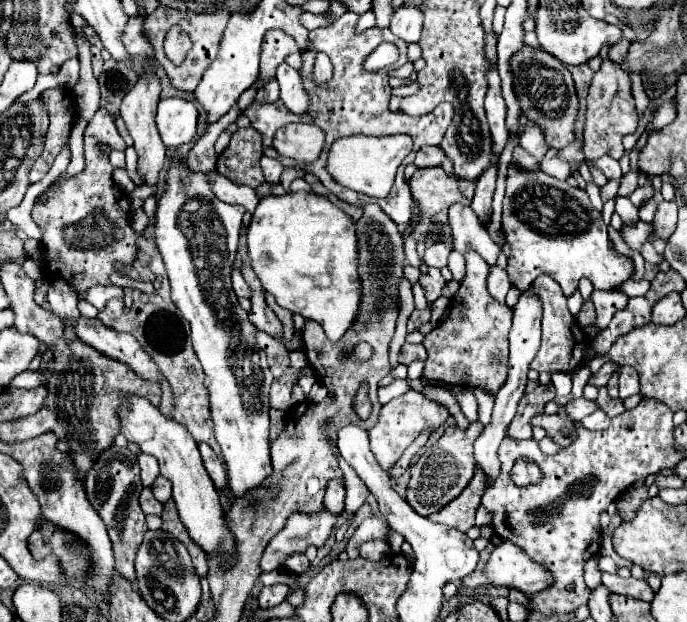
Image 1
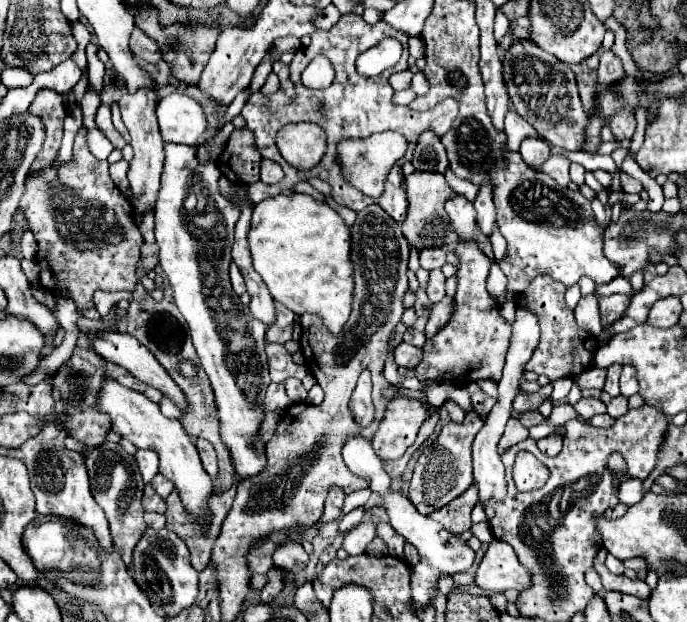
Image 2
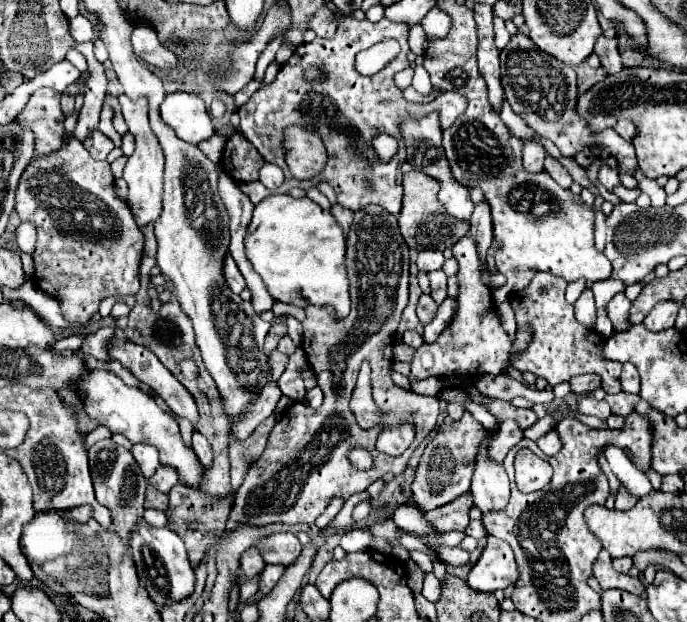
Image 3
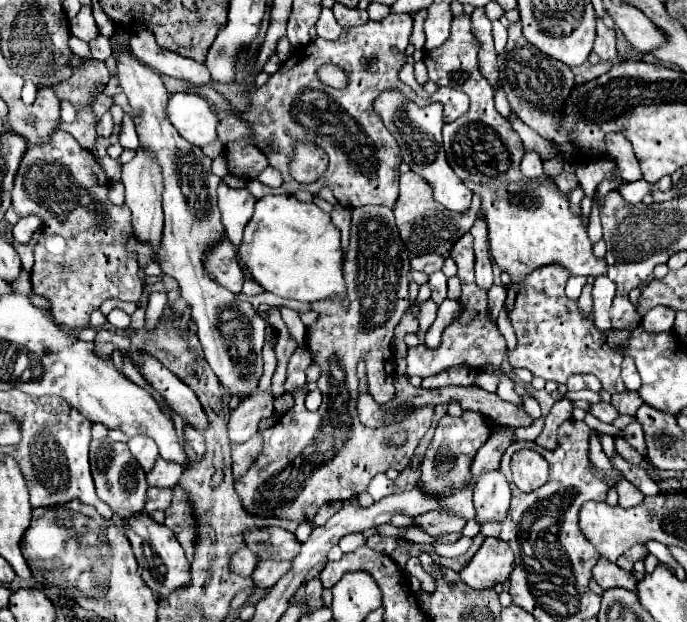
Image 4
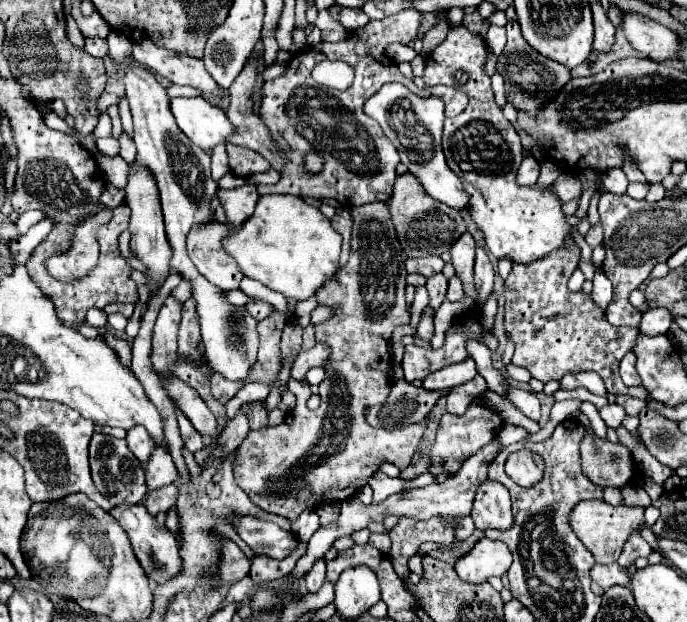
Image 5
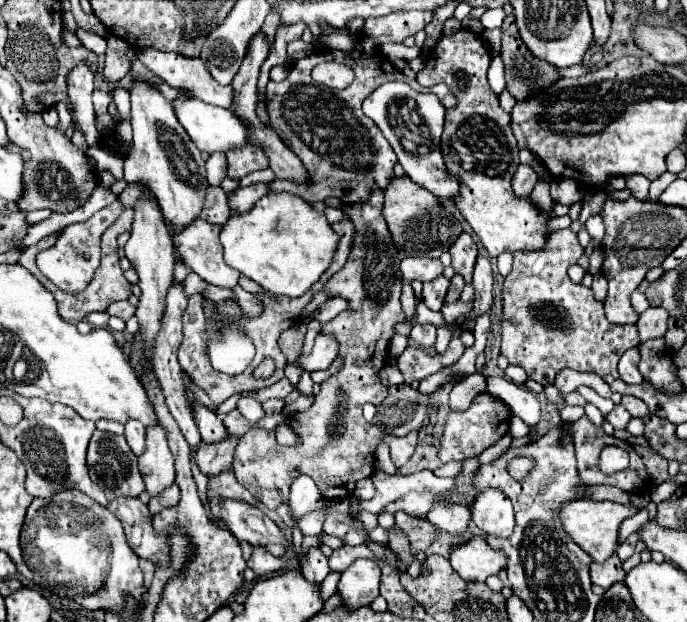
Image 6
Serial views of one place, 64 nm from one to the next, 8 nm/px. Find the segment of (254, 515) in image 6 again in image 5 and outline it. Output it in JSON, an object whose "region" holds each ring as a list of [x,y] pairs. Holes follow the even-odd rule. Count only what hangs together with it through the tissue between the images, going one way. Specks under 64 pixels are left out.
{"region":[[[240,516],[240,520],[236,520],[236,524],[232,526],[238,532],[238,536],[254,550],[254,554],[264,554],[282,560],[298,544],[298,540],[290,532],[282,530],[274,522],[256,516]]]}

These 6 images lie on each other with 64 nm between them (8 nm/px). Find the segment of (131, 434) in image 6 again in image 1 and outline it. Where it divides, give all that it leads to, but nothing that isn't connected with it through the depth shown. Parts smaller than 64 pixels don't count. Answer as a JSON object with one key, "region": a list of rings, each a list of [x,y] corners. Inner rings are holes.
{"region":[[[140,452],[138,454],[138,464],[140,464],[140,470],[142,470],[142,474],[140,474],[142,484],[144,486],[150,486],[156,480],[156,476],[160,474],[158,472],[158,460],[154,456],[148,456],[148,454]]]}

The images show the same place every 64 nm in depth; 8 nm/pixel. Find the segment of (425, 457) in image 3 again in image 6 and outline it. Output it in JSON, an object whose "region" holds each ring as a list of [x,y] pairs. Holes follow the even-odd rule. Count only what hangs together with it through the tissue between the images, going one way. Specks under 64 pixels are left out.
{"region":[[[488,392],[478,394],[472,400],[468,410],[450,412],[448,414],[444,436],[442,436],[442,444],[440,444],[440,454],[438,454],[440,460],[446,464],[450,460],[466,460],[468,456],[482,454],[486,448],[494,446],[508,432],[510,418],[512,418],[512,412],[502,400],[490,396]]]}

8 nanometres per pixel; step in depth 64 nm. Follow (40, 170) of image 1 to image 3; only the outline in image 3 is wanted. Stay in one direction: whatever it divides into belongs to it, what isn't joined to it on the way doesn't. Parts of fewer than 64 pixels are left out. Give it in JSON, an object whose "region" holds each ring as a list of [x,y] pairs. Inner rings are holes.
{"region":[[[47,87],[38,89],[14,122],[22,122],[24,126],[28,126],[28,130],[32,130],[32,134],[36,136],[38,156],[46,156],[58,150],[64,134],[60,94]]]}

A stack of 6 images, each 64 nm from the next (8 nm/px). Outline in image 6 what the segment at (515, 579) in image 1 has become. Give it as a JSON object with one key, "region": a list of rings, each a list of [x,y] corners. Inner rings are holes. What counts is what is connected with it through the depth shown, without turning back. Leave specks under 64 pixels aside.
{"region":[[[474,536],[450,550],[450,564],[466,582],[484,582],[506,566],[506,556],[494,552],[486,539]]]}

